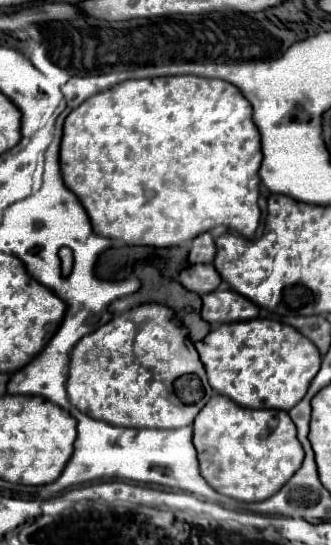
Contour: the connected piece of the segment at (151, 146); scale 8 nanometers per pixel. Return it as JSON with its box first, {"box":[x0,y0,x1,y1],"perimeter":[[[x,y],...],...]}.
{"box":[61,76,263,248],"perimeter":[[[165,76],[165,78],[145,78],[145,80],[125,80],[105,92],[99,92],[91,98],[87,98],[79,108],[71,110],[71,114],[65,120],[63,126],[63,142],[61,142],[61,174],[69,190],[77,194],[83,208],[89,214],[91,226],[95,234],[105,238],[119,238],[129,244],[143,242],[145,246],[157,246],[167,248],[185,240],[195,238],[197,234],[203,234],[215,226],[229,226],[239,230],[243,236],[251,238],[259,226],[259,166],[261,166],[263,154],[261,154],[261,142],[259,142],[259,130],[251,120],[251,104],[249,100],[235,90],[233,84],[225,80],[213,80],[213,78],[199,78],[199,76]]]}

